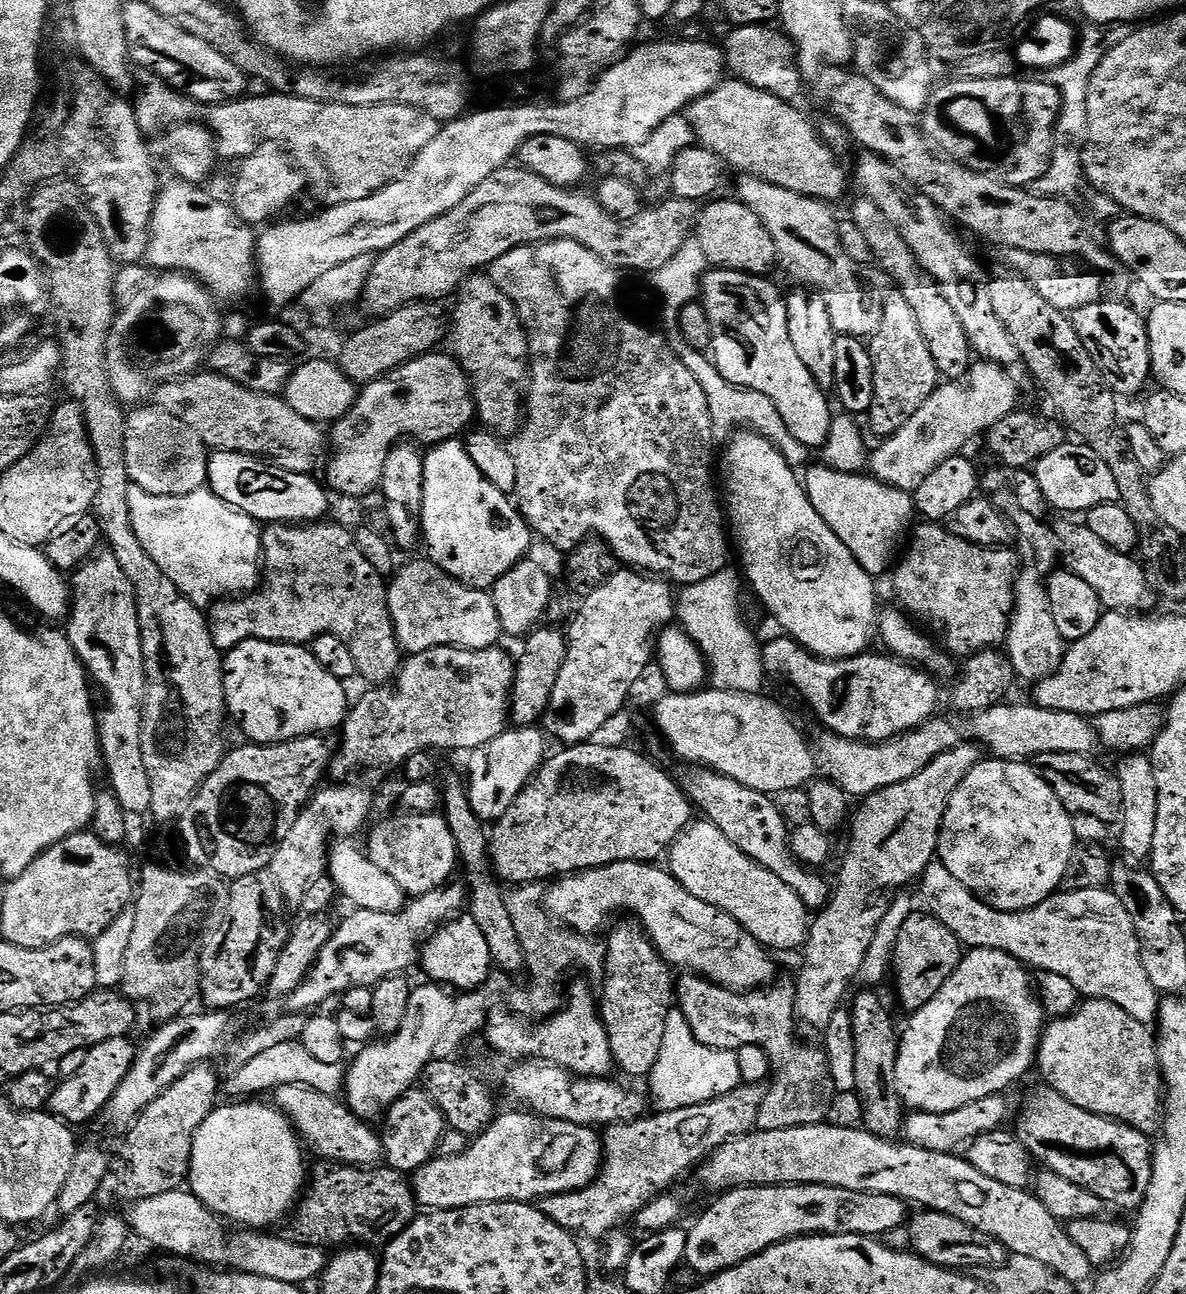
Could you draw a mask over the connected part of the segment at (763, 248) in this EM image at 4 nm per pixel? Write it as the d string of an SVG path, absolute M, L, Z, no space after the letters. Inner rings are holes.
M720 199L705 203L701 207L705 208L701 210L700 217L698 212L694 220L694 237L701 244L707 263L716 270L751 272L754 276L768 274L768 271L778 264L774 238L770 238L758 214L741 204L739 199Z

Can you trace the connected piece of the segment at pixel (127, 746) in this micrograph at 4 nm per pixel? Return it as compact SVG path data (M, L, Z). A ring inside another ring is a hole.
M111 550L101 551L84 561L70 576L70 609L66 635L74 646L78 658L88 670L93 681L100 683L104 691L104 704L108 708L100 708L98 723L100 725L100 751L103 765L108 766L110 791L122 802L124 811L147 813L152 807L150 798L150 774L146 774L146 762L142 762L142 742L140 727L142 726L142 710L144 695L148 689L148 675L144 669L144 651L140 637L140 619L138 618L138 602L134 594L134 586L130 586L130 578L126 578L122 566L118 566L118 558L114 558Z

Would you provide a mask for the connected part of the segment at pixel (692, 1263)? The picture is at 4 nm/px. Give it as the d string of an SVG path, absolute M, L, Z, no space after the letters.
M757 1184L755 1186L745 1186L742 1188L727 1189L700 1217L696 1220L696 1225L693 1228L687 1229L688 1241L686 1242L686 1250L684 1251L684 1260L696 1272L701 1272L701 1277L711 1278L717 1272L724 1272L727 1268L732 1268L736 1264L741 1264L743 1260L749 1260L750 1257L758 1255L759 1252L765 1252L770 1245L781 1241L781 1236L791 1236L792 1232L802 1230L806 1234L827 1234L830 1236L838 1236L846 1232L856 1232L859 1236L871 1236L873 1238L884 1238L887 1232L892 1232L900 1223L903 1225L905 1201L902 1201L897 1196L881 1196L875 1192L851 1192L845 1188L824 1188L822 1194L816 1200L816 1204L812 1201L812 1192L814 1192L811 1184Z

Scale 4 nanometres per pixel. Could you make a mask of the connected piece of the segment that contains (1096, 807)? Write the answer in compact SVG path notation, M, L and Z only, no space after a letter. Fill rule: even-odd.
M1044 752L1038 757L1038 767L1050 782L1054 794L1058 794L1065 810L1073 814L1093 815L1107 822L1119 821L1122 806L1119 775L1092 759L1096 758L1082 752Z

